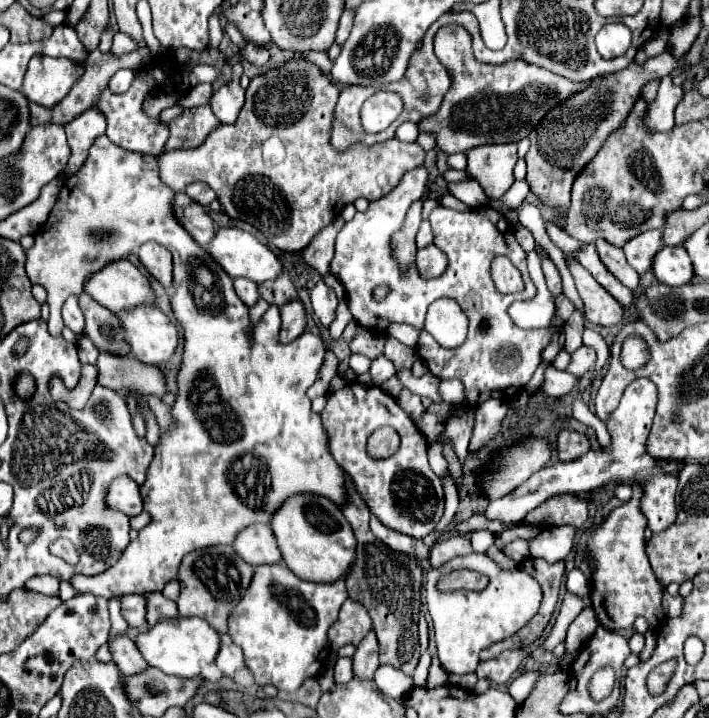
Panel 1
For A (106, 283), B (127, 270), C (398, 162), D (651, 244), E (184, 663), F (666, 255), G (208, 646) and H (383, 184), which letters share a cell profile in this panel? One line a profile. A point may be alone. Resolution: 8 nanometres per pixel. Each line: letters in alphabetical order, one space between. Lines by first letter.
A B
C H
D
E G
F

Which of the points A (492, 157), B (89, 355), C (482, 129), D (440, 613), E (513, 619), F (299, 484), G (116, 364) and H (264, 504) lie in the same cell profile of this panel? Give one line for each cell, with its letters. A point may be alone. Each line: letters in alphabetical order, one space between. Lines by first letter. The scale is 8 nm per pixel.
A
B
C
D E
F H
G

